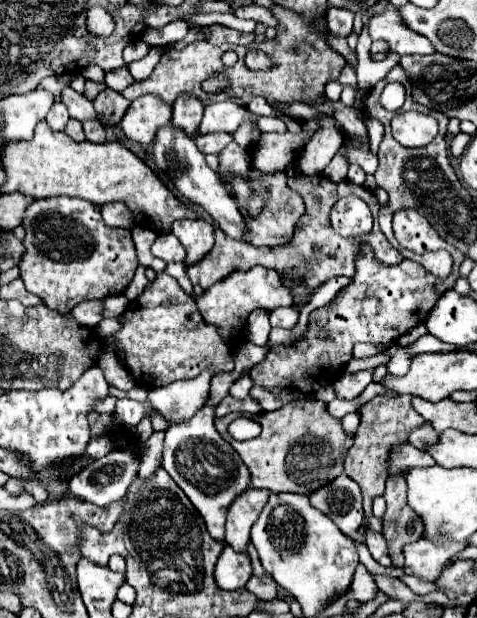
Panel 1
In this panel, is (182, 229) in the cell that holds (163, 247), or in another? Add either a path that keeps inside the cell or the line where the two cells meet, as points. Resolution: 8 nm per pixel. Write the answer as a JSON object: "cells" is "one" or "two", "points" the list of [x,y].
{"cells":"two","points":[[171,233],[174,236],[176,236],[176,238],[178,238],[178,240],[184,245],[184,248],[186,249],[187,256],[185,259],[185,263]]}

